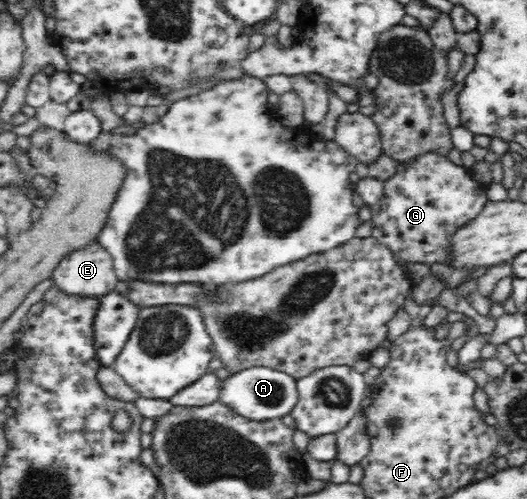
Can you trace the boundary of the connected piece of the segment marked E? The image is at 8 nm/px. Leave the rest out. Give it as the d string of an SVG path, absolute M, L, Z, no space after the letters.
M94 241L61 258L51 277L61 291L92 298L113 292L117 279L110 255Z

